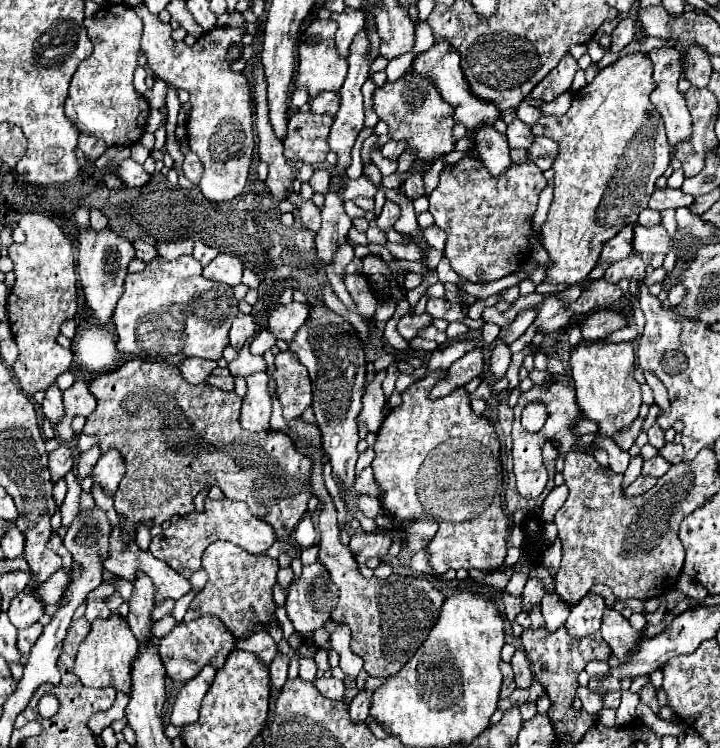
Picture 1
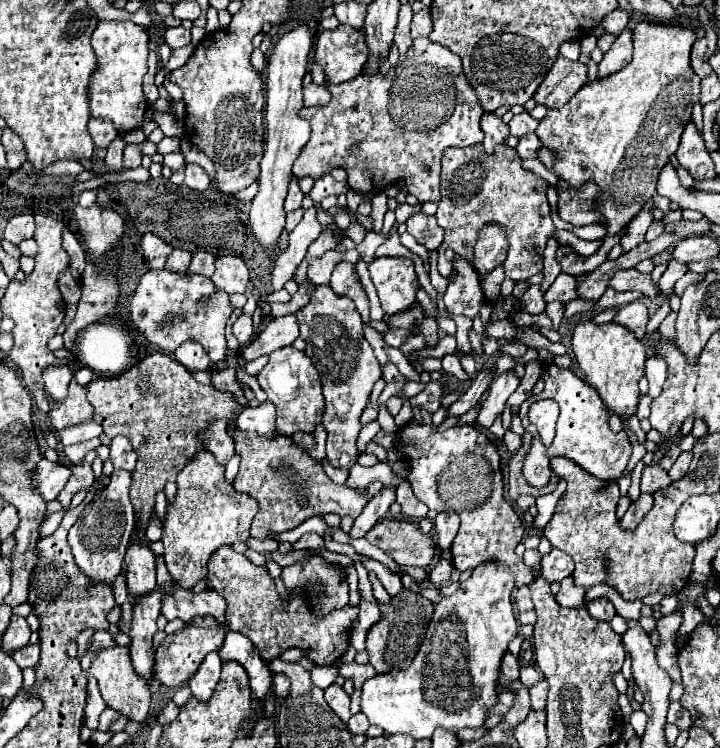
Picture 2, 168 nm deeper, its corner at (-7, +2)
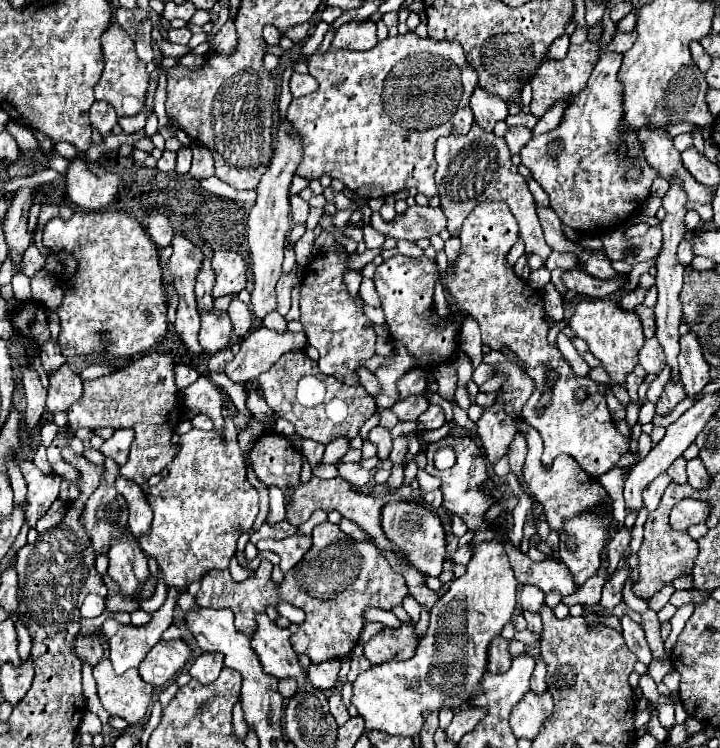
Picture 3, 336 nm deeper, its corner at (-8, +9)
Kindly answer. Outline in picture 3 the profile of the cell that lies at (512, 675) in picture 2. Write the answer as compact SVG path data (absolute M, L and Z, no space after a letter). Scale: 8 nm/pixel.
M497 637L489 645L489 673L505 673L511 667L511 655L509 655L509 641L505 637Z

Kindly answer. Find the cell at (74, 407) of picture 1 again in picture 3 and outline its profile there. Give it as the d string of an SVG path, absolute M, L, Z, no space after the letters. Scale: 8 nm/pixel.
M61 367L59 371L49 375L49 395L47 395L47 411L67 411L73 403L77 403L83 395L83 381L69 367Z

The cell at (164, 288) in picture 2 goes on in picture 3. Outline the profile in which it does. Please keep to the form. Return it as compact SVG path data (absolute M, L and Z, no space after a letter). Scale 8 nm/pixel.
M205 309L201 311L201 333L199 343L207 353L217 353L225 349L231 341L231 319L227 311Z

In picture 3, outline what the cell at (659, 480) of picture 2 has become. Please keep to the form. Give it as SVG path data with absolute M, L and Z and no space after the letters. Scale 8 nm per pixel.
M661 473L657 479L653 479L653 483L647 485L647 489L643 491L643 503L649 511L655 511L657 505L659 505L659 499L663 495L663 491L667 489L667 485L671 483L669 475L667 473Z

